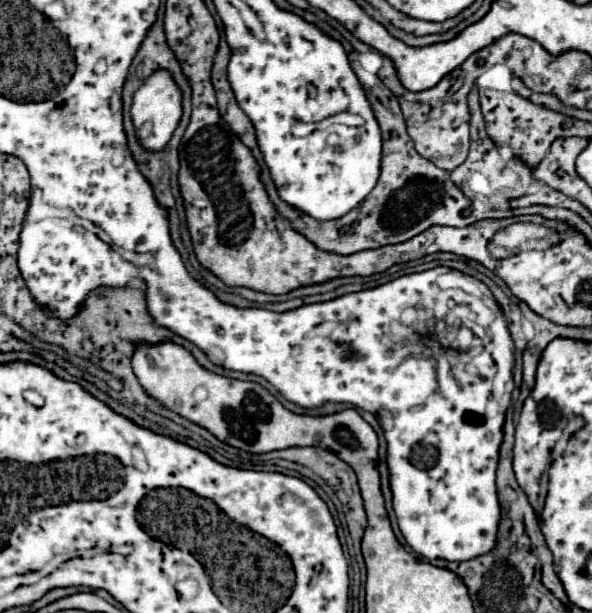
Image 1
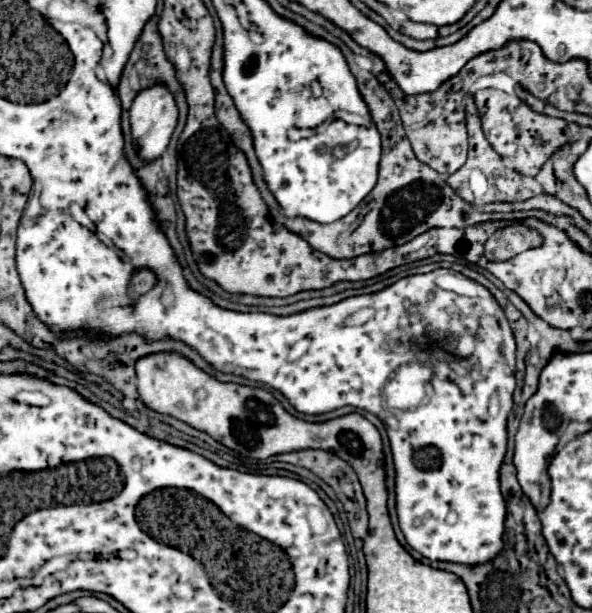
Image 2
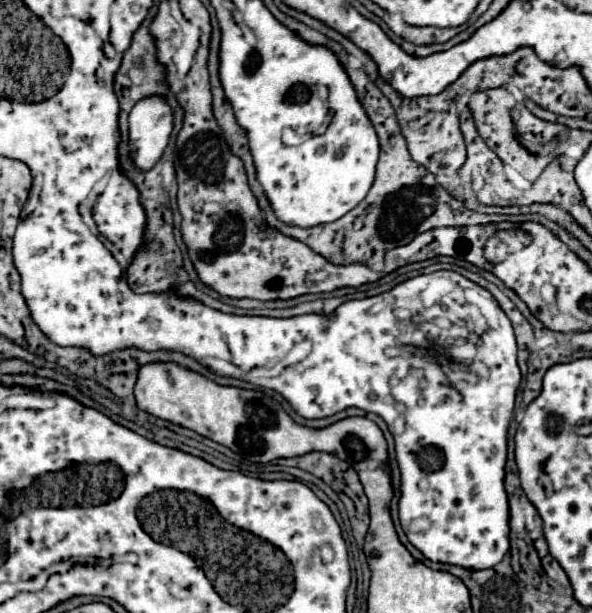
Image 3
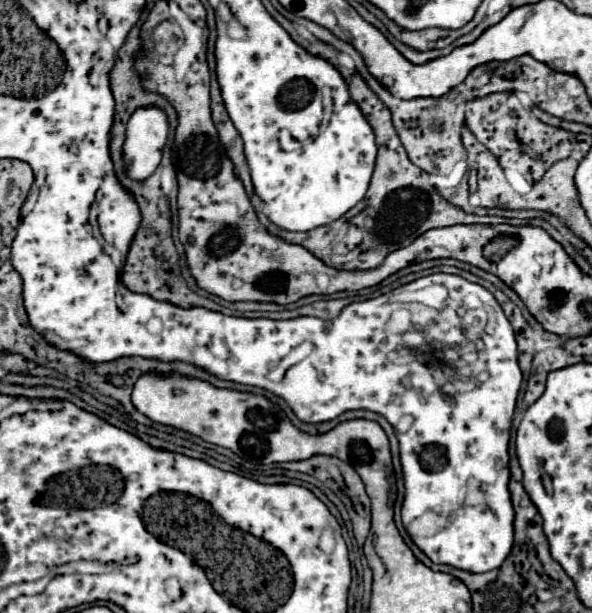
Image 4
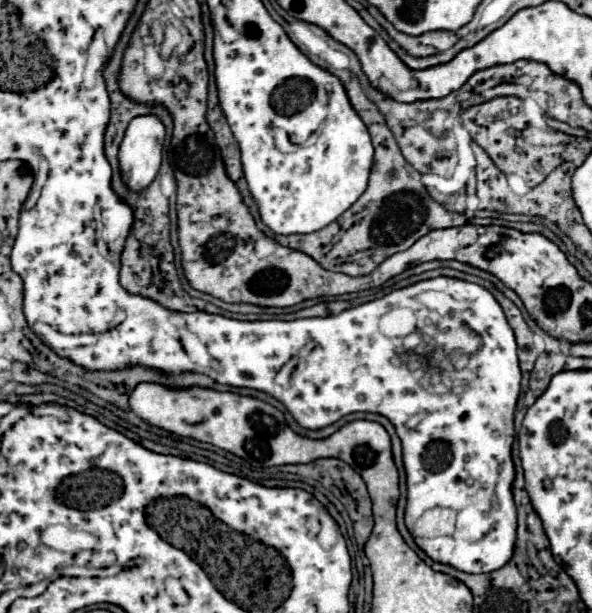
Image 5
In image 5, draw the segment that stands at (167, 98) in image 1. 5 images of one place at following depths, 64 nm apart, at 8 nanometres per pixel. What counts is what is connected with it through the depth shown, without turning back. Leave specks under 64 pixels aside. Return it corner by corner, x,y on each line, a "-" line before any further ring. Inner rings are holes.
138,116
136,120
132,120
132,124
128,126
128,132
120,144
120,152
118,152
122,180
126,182
126,186
132,192
146,190
152,184
152,180
156,178
156,174
160,170
160,160
162,160
162,144
164,144
164,126
156,116

